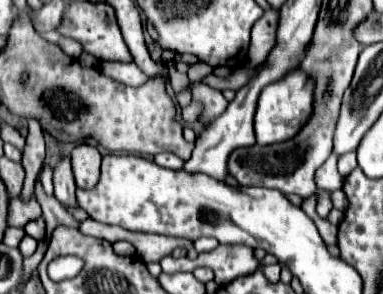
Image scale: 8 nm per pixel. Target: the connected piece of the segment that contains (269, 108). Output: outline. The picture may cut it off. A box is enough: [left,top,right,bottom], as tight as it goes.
[255,68,313,144]

